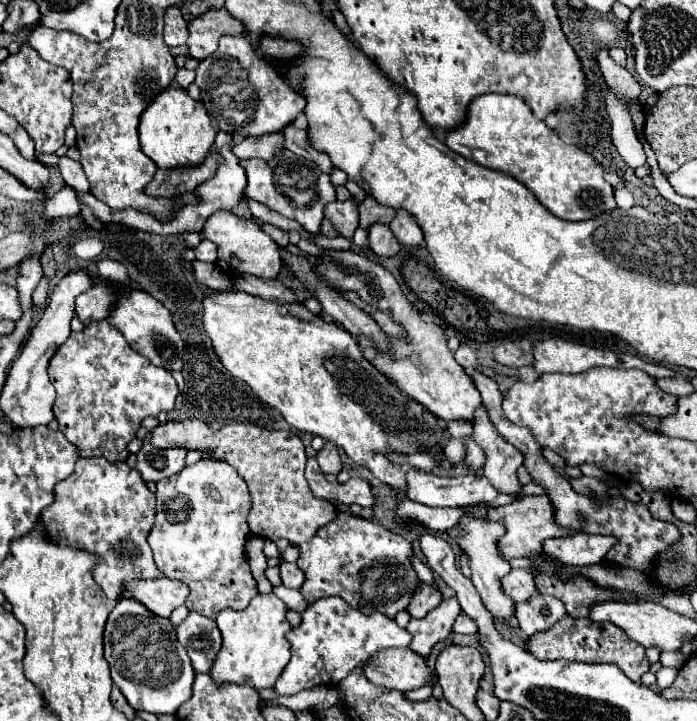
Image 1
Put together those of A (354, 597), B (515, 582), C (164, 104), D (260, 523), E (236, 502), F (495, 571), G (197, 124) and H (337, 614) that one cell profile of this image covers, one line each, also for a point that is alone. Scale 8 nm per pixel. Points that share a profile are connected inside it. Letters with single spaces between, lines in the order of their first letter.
A
B
C G
D
E
F
H

